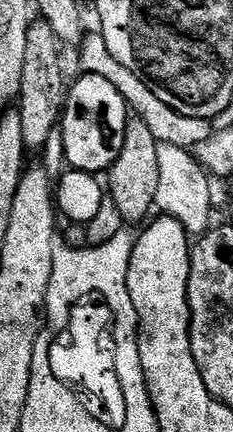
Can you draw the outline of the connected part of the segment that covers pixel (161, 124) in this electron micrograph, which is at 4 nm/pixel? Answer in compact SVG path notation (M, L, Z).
M93 30L84 35L82 44L79 47L79 66L84 75L94 75L107 78L109 82L121 93L122 98L130 109L136 114L138 119L146 122L150 127L151 134L155 136L158 143L179 146L180 148L194 149L205 144L213 136L212 121L207 119L187 118L186 115L179 113L165 102L161 102L155 94L151 93L149 87L132 74L131 70L123 66L121 62L107 49L106 39L100 31Z

